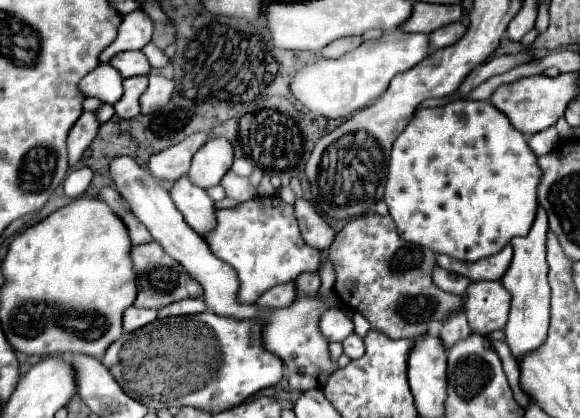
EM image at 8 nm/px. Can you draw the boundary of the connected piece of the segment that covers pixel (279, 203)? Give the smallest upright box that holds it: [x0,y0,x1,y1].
[203,196,321,304]

